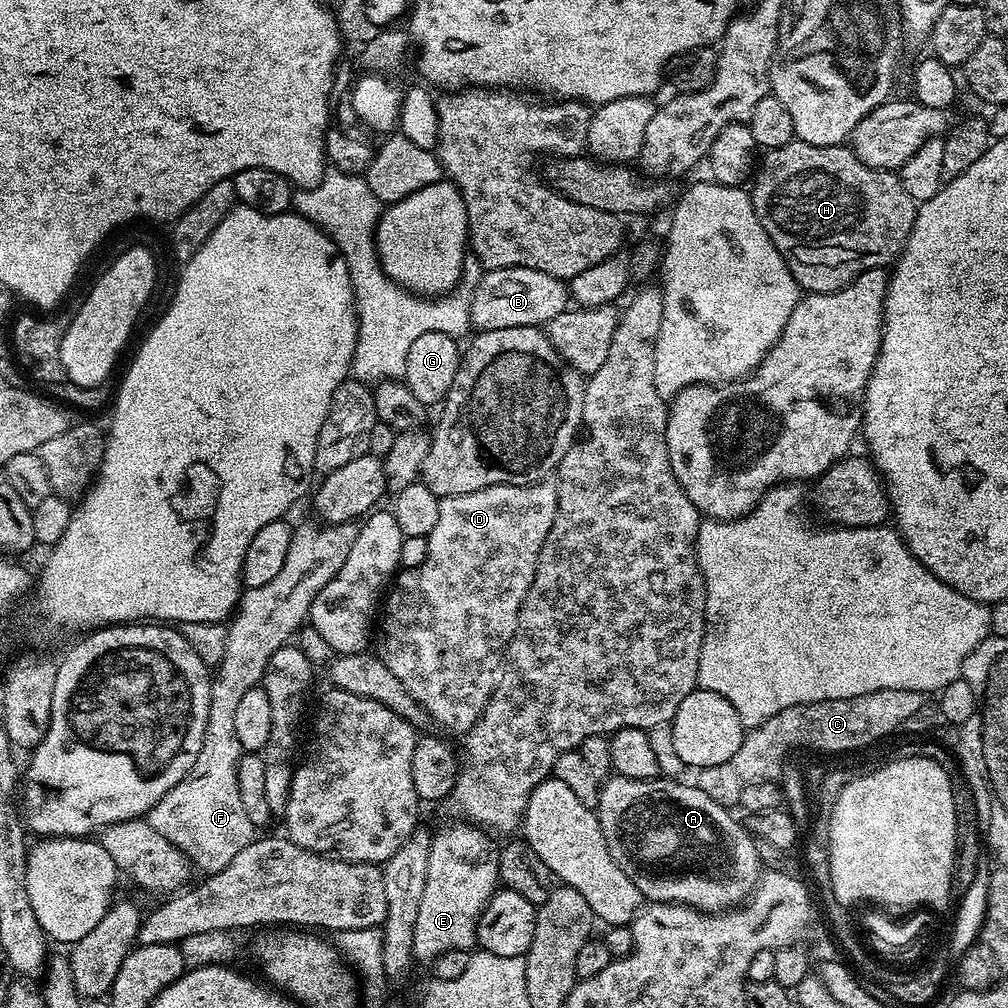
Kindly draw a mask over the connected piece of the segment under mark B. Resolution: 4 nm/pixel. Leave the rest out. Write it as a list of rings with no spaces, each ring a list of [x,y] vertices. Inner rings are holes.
[[[489,268],[476,281],[468,301],[472,328],[476,332],[506,330],[510,326],[546,326],[550,318],[567,312],[570,293],[567,283],[557,276],[533,268]]]

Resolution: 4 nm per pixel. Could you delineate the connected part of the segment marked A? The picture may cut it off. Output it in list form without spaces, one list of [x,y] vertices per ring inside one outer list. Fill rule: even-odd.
[[[609,775],[608,779],[600,785],[600,797],[594,809],[598,822],[602,826],[602,834],[606,838],[606,846],[610,850],[610,858],[618,862],[618,866],[638,886],[641,897],[645,901],[653,904],[684,904],[687,908],[696,908],[700,912],[726,912],[730,908],[737,907],[751,896],[756,889],[758,877],[762,872],[760,855],[756,849],[756,840],[743,823],[740,824],[732,817],[733,813],[729,809],[718,806],[710,794],[706,794],[701,788],[697,788],[695,783],[679,784],[681,781],[676,778],[657,778],[655,780],[635,780],[625,776]]]

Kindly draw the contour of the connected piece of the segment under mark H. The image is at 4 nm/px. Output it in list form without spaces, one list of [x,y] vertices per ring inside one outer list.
[[[793,138],[786,146],[769,148],[751,184],[758,222],[808,294],[836,292],[866,270],[887,269],[914,230],[918,204],[906,194],[899,175],[866,166],[844,144],[810,146]]]

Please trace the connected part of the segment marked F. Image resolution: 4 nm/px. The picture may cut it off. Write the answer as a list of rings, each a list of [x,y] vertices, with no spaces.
[[[297,523],[292,530],[290,551],[286,554],[282,570],[278,570],[277,576],[266,582],[266,586],[243,589],[240,602],[227,625],[224,653],[212,676],[210,710],[202,750],[198,750],[198,758],[194,758],[194,766],[182,782],[171,788],[146,817],[148,824],[154,826],[162,838],[182,850],[197,873],[222,871],[230,866],[234,854],[238,854],[238,850],[254,838],[252,823],[250,818],[246,818],[242,797],[238,794],[238,762],[242,749],[234,721],[242,697],[263,681],[268,663],[276,651],[285,647],[291,641],[288,639],[291,636],[293,639],[305,627],[318,590],[322,590],[322,586],[326,586],[326,582],[342,570],[342,562],[350,558],[350,546],[354,546],[357,525],[316,524]]]

